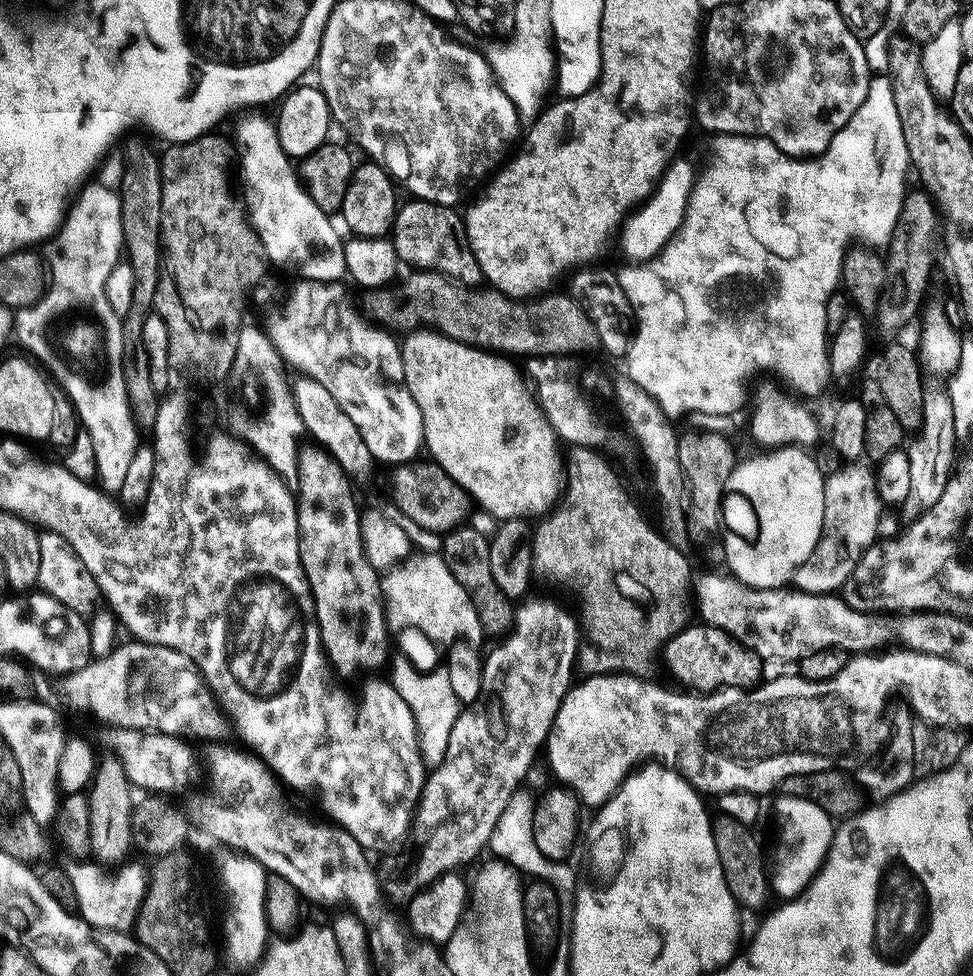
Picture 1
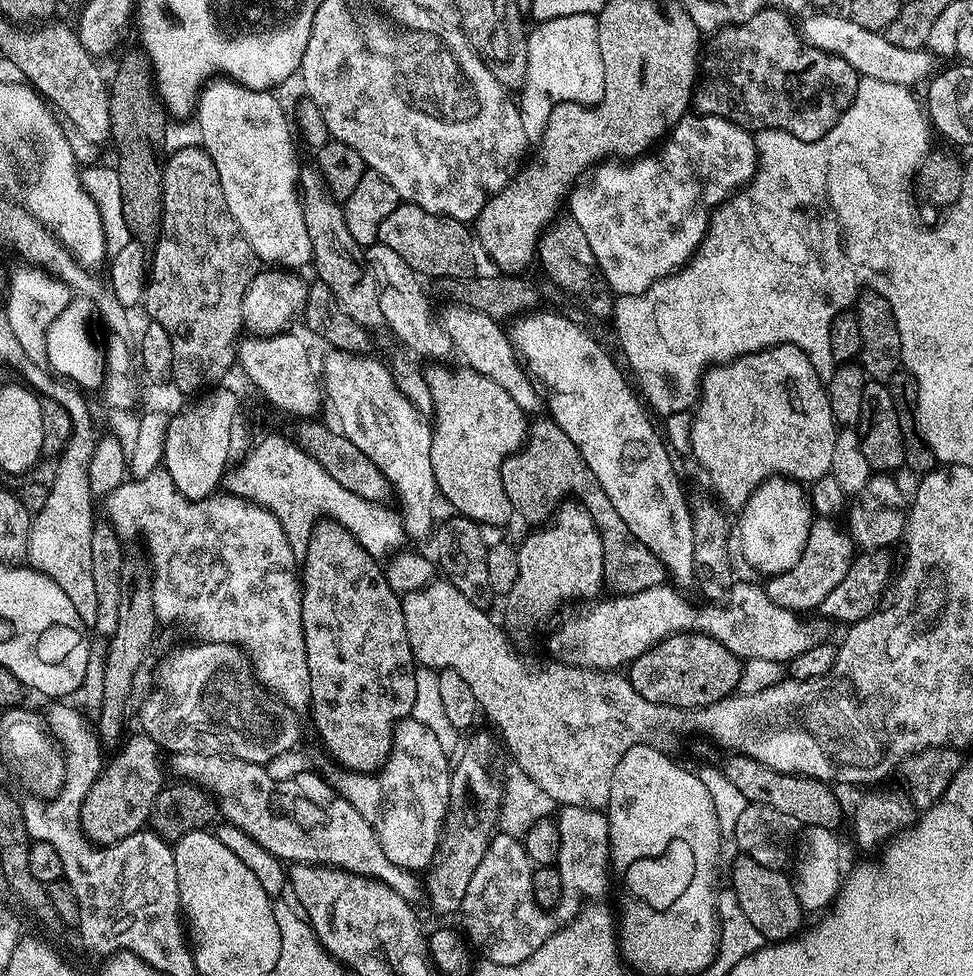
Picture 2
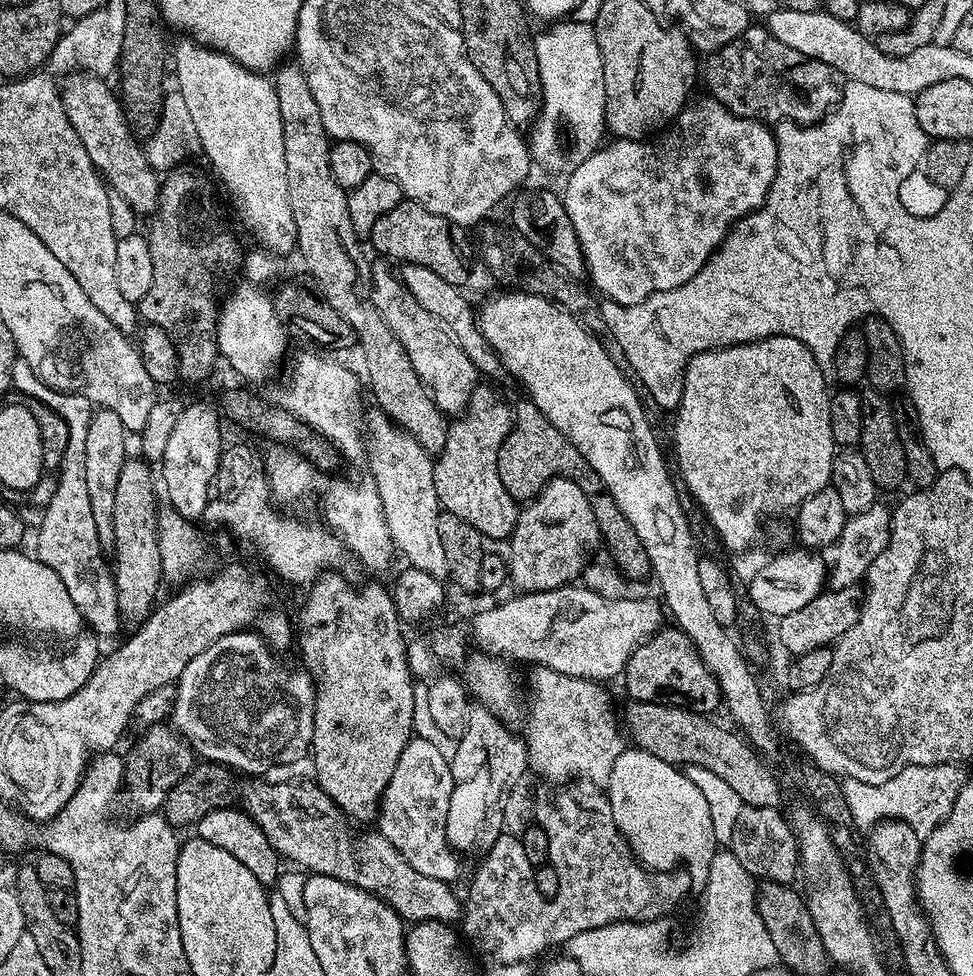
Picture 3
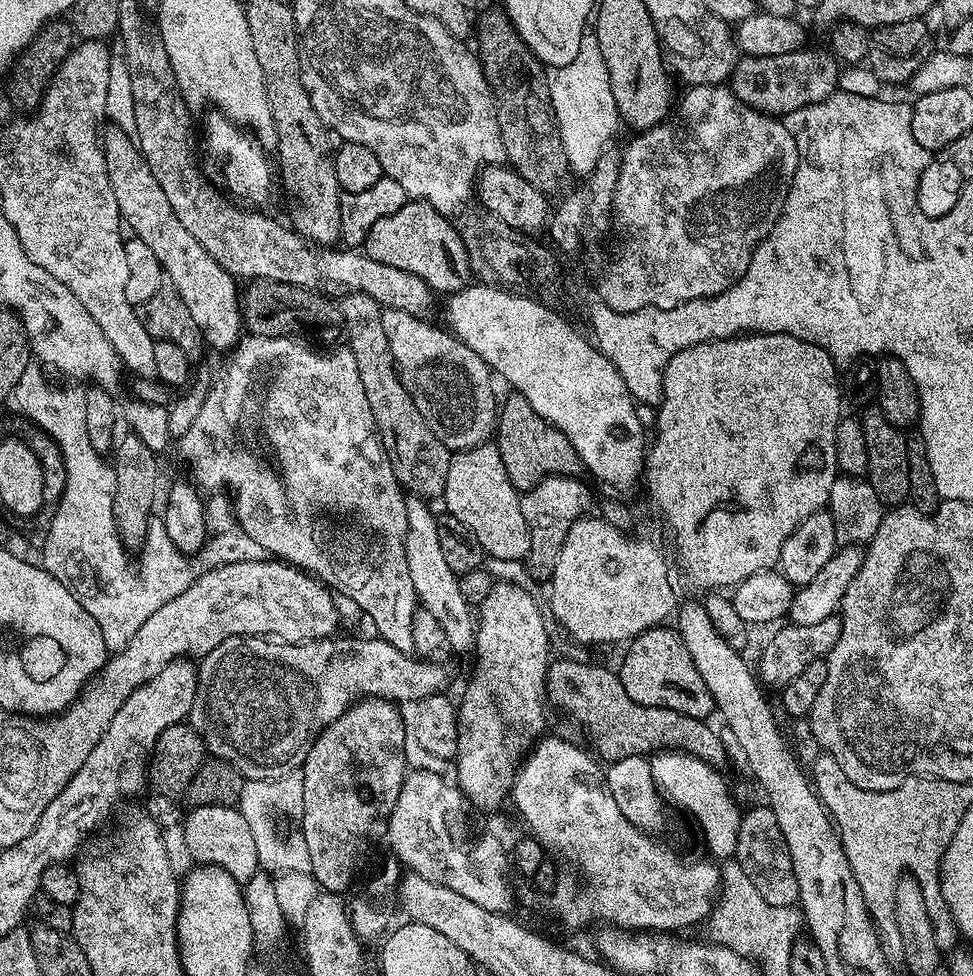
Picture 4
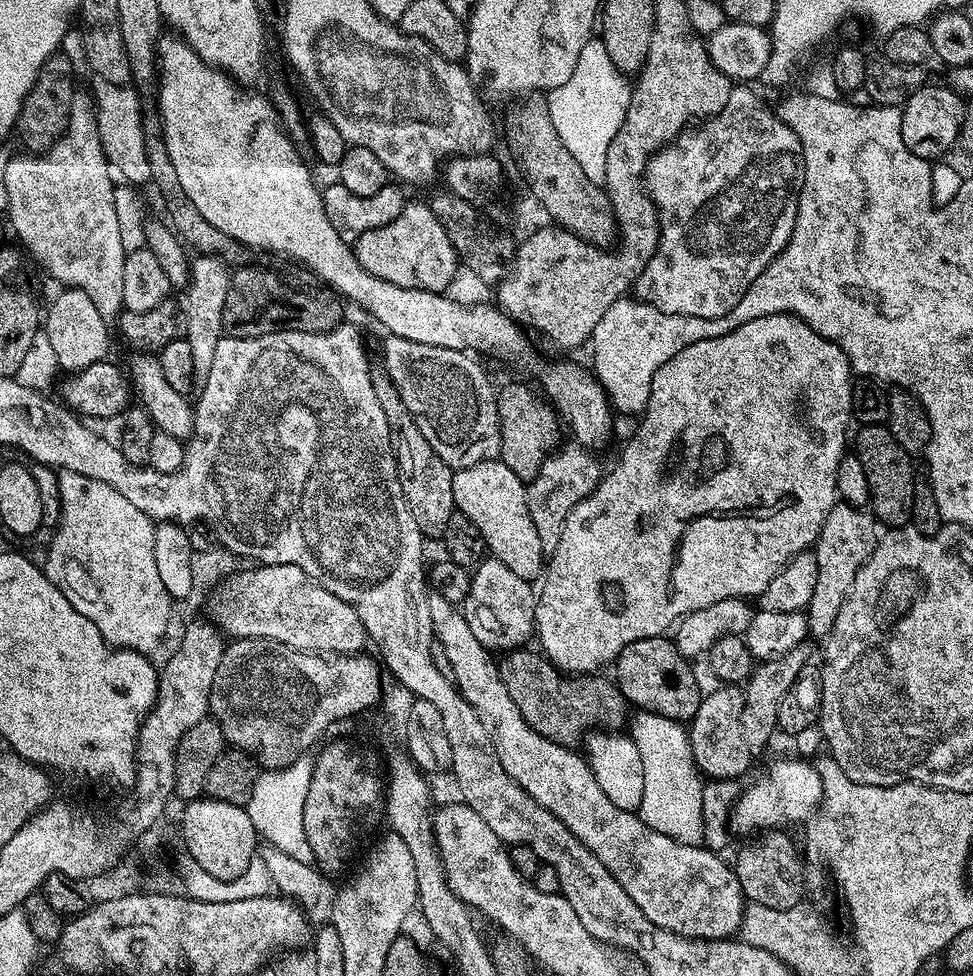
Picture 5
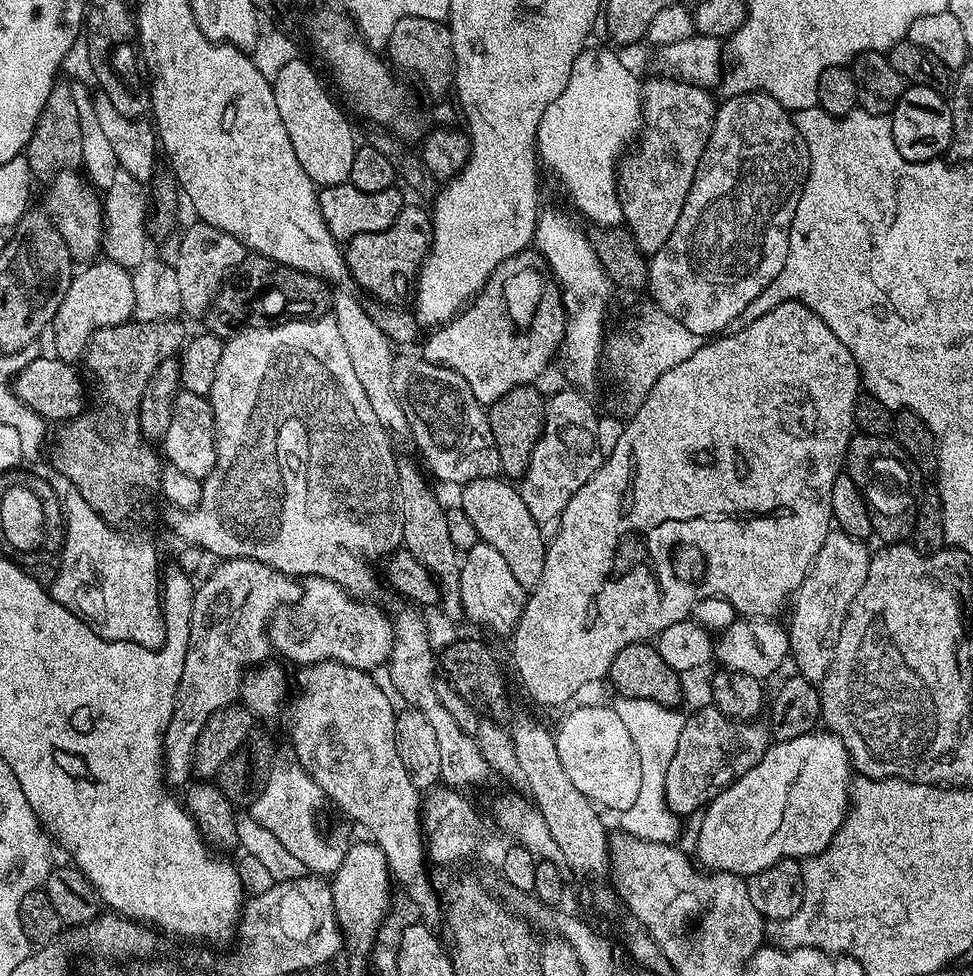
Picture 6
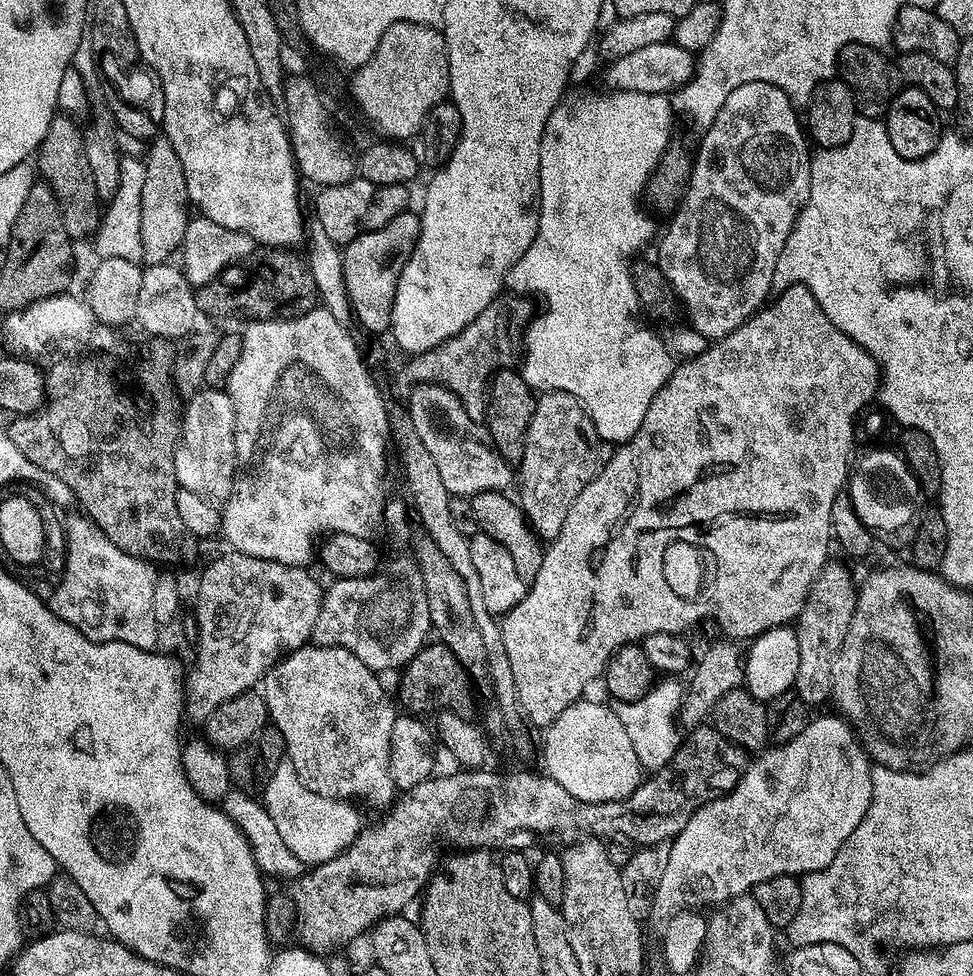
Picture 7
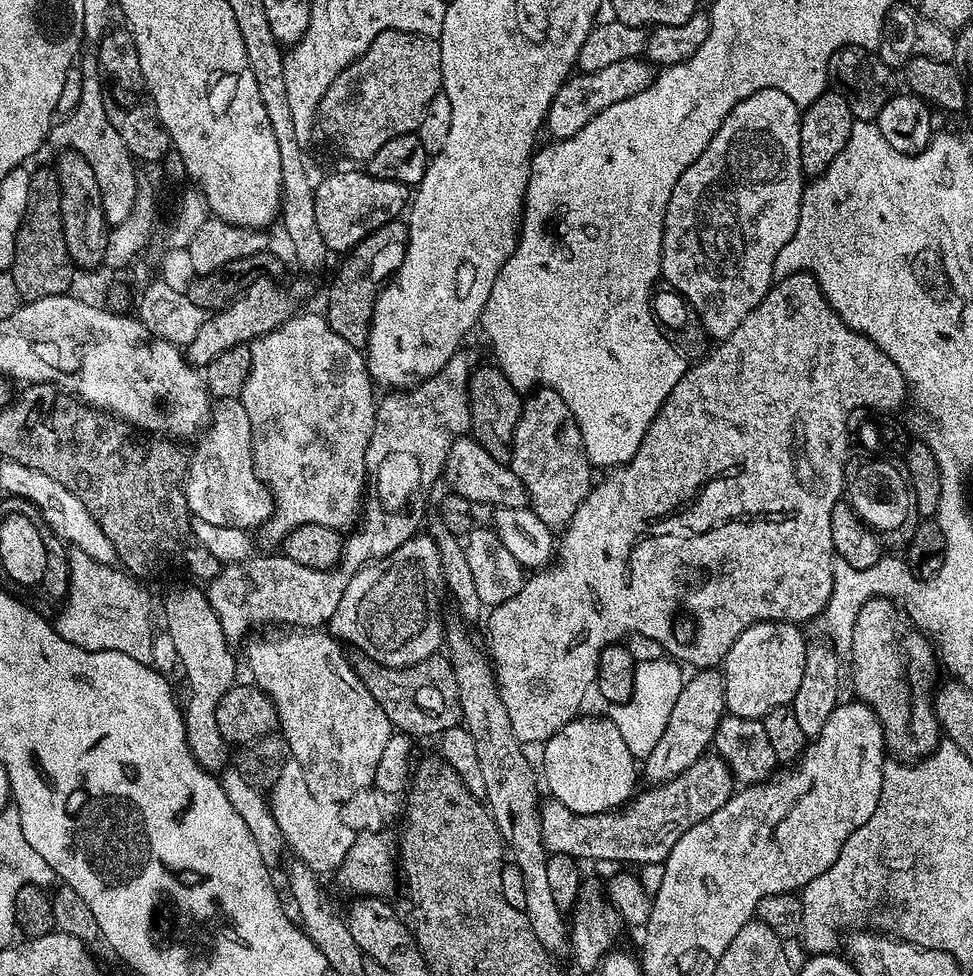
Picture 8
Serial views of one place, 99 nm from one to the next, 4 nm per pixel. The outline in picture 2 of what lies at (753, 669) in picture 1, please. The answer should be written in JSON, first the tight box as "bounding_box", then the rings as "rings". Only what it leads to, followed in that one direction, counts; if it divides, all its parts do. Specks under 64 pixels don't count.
{"bounding_box":[626,632,743,710],"rings":[[[678,632],[660,640],[653,648],[646,650],[637,660],[627,665],[626,675],[628,681],[638,690],[638,694],[642,694],[642,698],[671,708],[695,710],[708,708],[714,702],[733,695],[739,686],[743,668],[740,657],[726,650],[726,646],[722,646],[722,642],[718,642],[713,636],[705,636],[703,632]]]}

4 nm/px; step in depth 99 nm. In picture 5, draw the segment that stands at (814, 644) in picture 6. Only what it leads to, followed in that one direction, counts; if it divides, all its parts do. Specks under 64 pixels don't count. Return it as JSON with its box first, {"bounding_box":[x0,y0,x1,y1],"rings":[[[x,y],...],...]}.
{"bounding_box":[806,502,878,638],"rings":[[[837,502],[830,514],[826,514],[826,522],[814,545],[818,566],[817,581],[814,584],[813,597],[806,609],[808,630],[813,637],[816,635],[827,638],[832,633],[838,610],[842,608],[850,586],[854,586],[854,574],[858,574],[858,570],[876,548],[876,527],[878,521],[871,511],[856,508],[852,504]]]}

